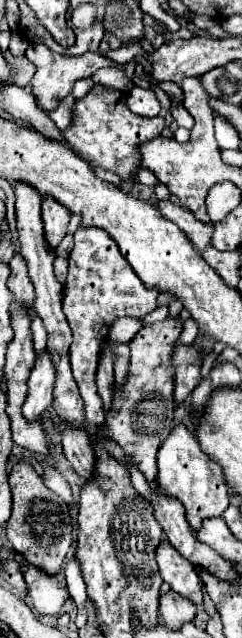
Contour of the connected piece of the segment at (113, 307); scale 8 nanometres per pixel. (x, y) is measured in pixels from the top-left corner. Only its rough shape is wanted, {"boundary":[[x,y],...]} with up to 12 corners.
{"boundary":[[77,229],[63,285],[71,369],[103,425],[101,347],[121,317],[157,307],[101,229]]}

